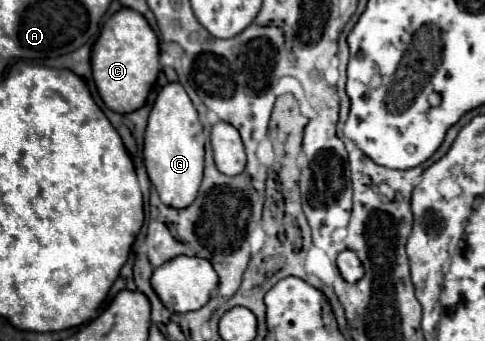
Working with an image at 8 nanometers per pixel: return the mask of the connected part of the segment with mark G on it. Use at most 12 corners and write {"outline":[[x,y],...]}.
{"outline":[[166,84],[144,164],[166,206],[194,202],[204,170],[198,112]]}

